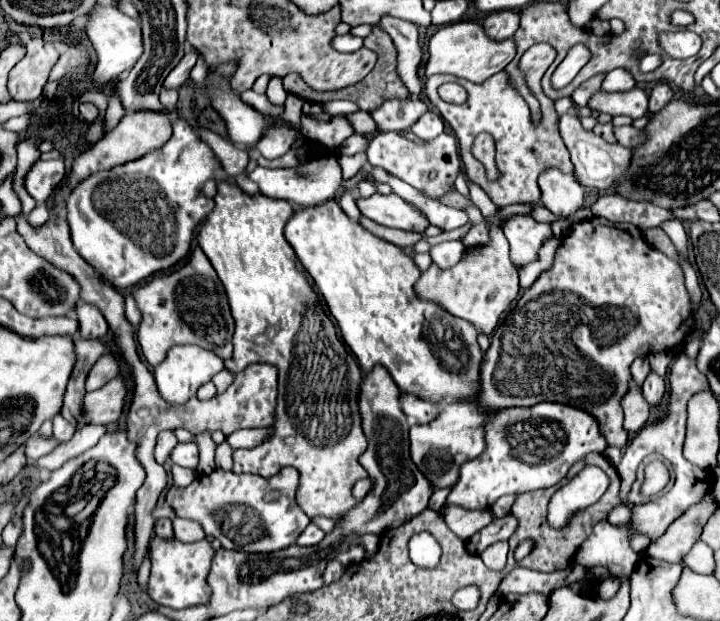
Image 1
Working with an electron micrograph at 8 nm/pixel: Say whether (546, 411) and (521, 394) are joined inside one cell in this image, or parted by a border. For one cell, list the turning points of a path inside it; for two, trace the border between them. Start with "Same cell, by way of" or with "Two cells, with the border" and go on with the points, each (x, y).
Two cells, with the border (500, 412), (512, 407), (530, 408), (541, 402), (560, 402), (561, 404), (573, 406)

